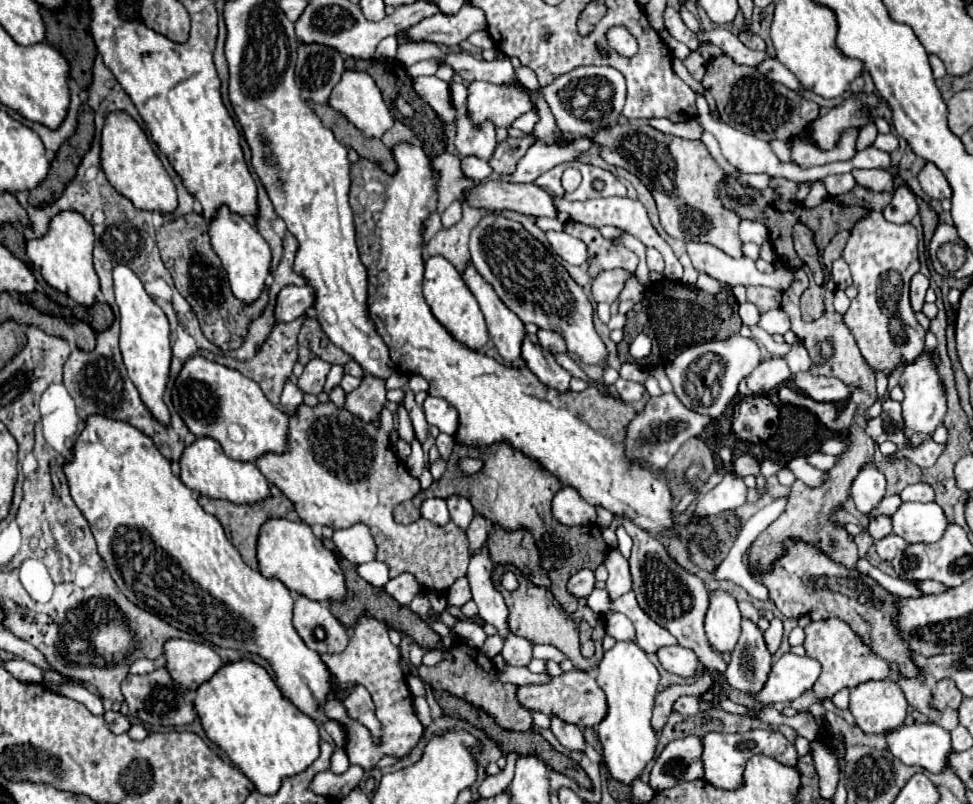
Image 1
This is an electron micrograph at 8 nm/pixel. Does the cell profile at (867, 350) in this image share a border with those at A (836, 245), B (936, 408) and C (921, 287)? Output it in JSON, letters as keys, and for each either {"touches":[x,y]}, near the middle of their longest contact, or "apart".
{"A":{"touches":[846,243]},"B":{"touches":[910,360]},"C":{"touches":[909,292]}}

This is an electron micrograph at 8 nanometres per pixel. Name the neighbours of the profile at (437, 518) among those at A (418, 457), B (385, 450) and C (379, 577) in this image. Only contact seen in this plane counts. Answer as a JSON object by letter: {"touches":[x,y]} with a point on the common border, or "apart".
{"A":"apart","B":{"touches":[434,523]},"C":"apart"}

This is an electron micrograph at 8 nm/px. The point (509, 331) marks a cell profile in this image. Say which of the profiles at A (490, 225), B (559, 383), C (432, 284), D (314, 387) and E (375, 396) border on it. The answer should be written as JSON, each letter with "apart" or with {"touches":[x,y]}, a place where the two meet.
{"A":{"touches":[496,294]},"B":{"touches":[521,352]},"C":{"touches":[478,305]},"D":"apart","E":"apart"}

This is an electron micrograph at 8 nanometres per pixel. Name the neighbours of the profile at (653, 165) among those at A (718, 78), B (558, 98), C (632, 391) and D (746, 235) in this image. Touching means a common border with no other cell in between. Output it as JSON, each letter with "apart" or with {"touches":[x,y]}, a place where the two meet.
{"A":"apart","B":{"touches":[605,127]},"C":"apart","D":{"touches":[738,233]}}

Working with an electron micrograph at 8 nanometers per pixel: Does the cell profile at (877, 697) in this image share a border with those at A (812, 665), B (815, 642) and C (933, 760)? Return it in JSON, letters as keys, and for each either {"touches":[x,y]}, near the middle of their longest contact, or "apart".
{"A":"apart","B":{"touches":[868,681]},"C":{"touches":[894,728]}}

